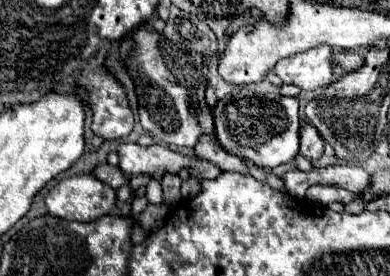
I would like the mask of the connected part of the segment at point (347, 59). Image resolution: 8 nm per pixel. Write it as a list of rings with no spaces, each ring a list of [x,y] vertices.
[[[335,54],[333,56],[333,60],[335,60],[335,64],[341,64],[347,72],[351,72],[351,70],[357,70],[359,66],[363,66],[363,58],[359,56],[359,54]]]

